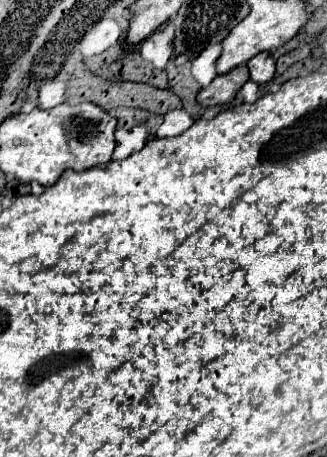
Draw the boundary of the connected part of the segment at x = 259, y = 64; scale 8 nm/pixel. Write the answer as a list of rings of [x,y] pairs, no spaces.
[[[262,51],[258,53],[256,57],[252,57],[248,63],[248,69],[250,69],[250,79],[264,85],[268,81],[272,81],[274,77],[274,71],[276,71],[276,61],[272,59],[272,55],[268,51]]]

